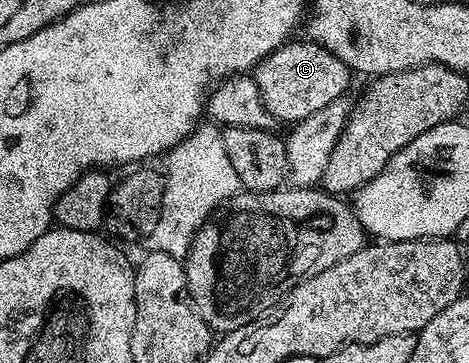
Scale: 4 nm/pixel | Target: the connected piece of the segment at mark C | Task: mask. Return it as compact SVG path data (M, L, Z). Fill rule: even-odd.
M287 41L283 47L263 59L252 72L254 84L262 94L268 113L279 124L285 125L299 123L304 117L312 117L316 109L324 109L324 105L343 98L352 78L346 63L328 49L313 41L294 42Z

